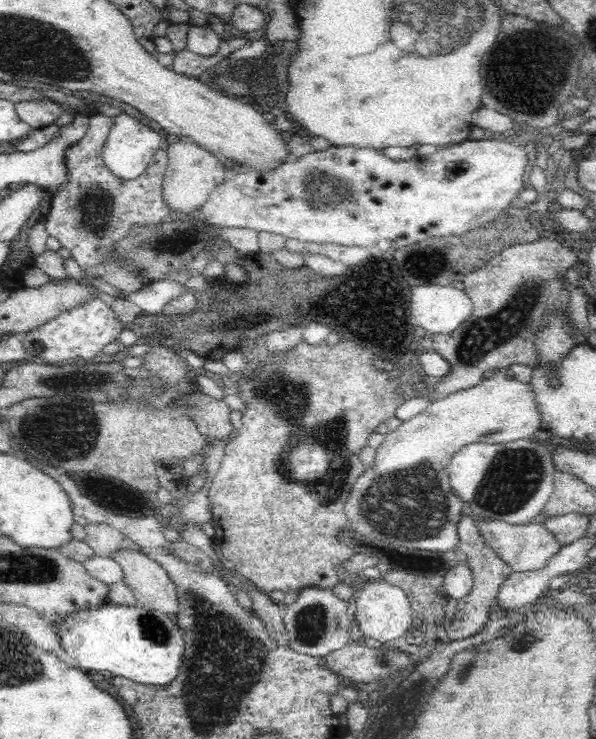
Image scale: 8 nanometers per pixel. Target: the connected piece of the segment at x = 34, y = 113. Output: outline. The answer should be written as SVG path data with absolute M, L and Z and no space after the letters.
M42 98L16 103L15 111L26 124L38 129L52 125L62 115L62 105L50 98Z

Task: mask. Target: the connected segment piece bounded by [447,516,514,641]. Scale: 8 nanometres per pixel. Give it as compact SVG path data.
M464 516L460 519L458 525L459 544L458 549L467 554L467 564L472 570L473 586L468 592L468 596L464 596L457 600L457 609L455 617L451 625L447 625L447 635L452 641L468 638L475 635L488 622L490 607L495 603L496 592L498 588L504 584L513 569L507 566L501 558L486 544L482 535L478 532L478 527L474 524L475 518Z

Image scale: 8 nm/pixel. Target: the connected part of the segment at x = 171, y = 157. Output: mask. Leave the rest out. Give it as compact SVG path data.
M185 138L168 146L167 169L162 187L163 195L172 211L184 213L199 210L210 196L210 192L224 180L222 160L199 144Z

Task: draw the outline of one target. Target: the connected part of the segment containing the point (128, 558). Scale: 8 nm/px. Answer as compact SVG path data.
M118 551L113 559L122 567L123 583L134 593L138 605L176 616L180 608L179 590L162 566L136 551Z

